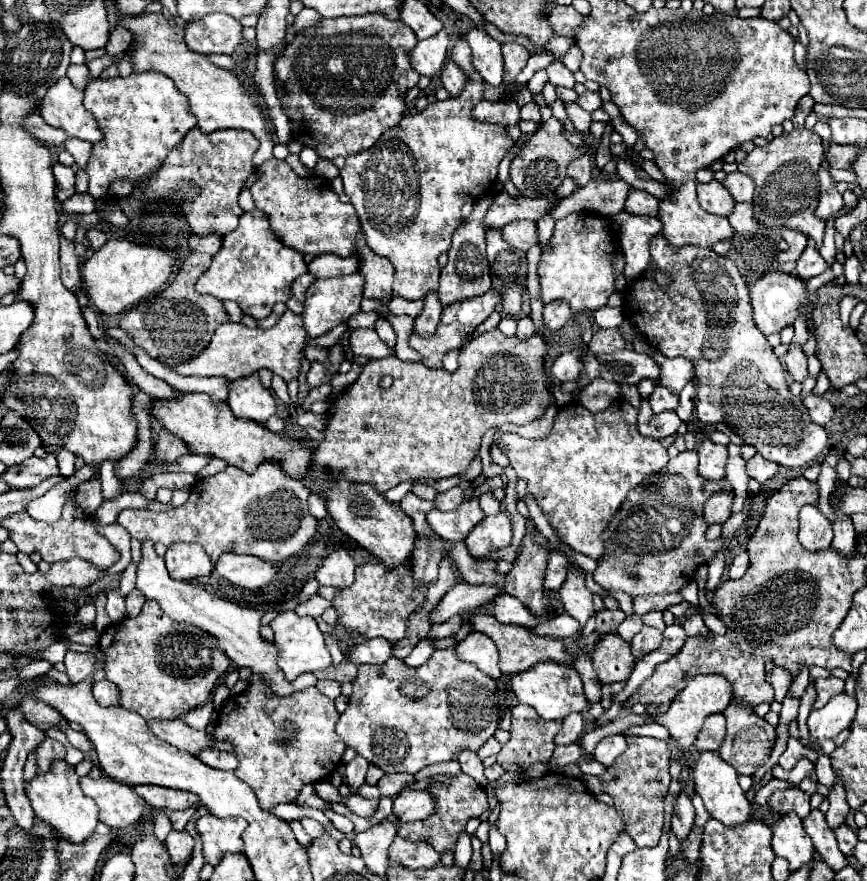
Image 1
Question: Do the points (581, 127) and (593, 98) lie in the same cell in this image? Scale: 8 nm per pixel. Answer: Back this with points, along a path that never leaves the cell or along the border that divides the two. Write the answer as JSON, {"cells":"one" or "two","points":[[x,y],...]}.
{"cells":"two","points":[[576,102],[584,111],[587,111],[590,114]]}

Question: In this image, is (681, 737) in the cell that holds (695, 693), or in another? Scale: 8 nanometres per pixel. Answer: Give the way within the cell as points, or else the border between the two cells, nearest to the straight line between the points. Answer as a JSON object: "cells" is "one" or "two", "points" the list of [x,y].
{"cells":"one","points":[[699,718]]}

